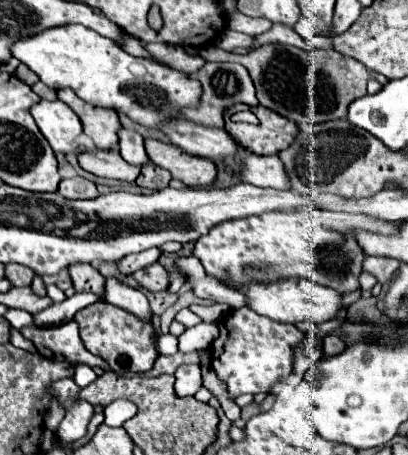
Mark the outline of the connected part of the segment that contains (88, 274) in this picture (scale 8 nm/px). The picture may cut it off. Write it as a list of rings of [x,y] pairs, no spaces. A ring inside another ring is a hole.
[[[74,264],[74,266],[70,266],[70,278],[74,282],[76,292],[92,292],[100,300],[104,298],[106,278],[96,268],[92,268],[90,264]]]

